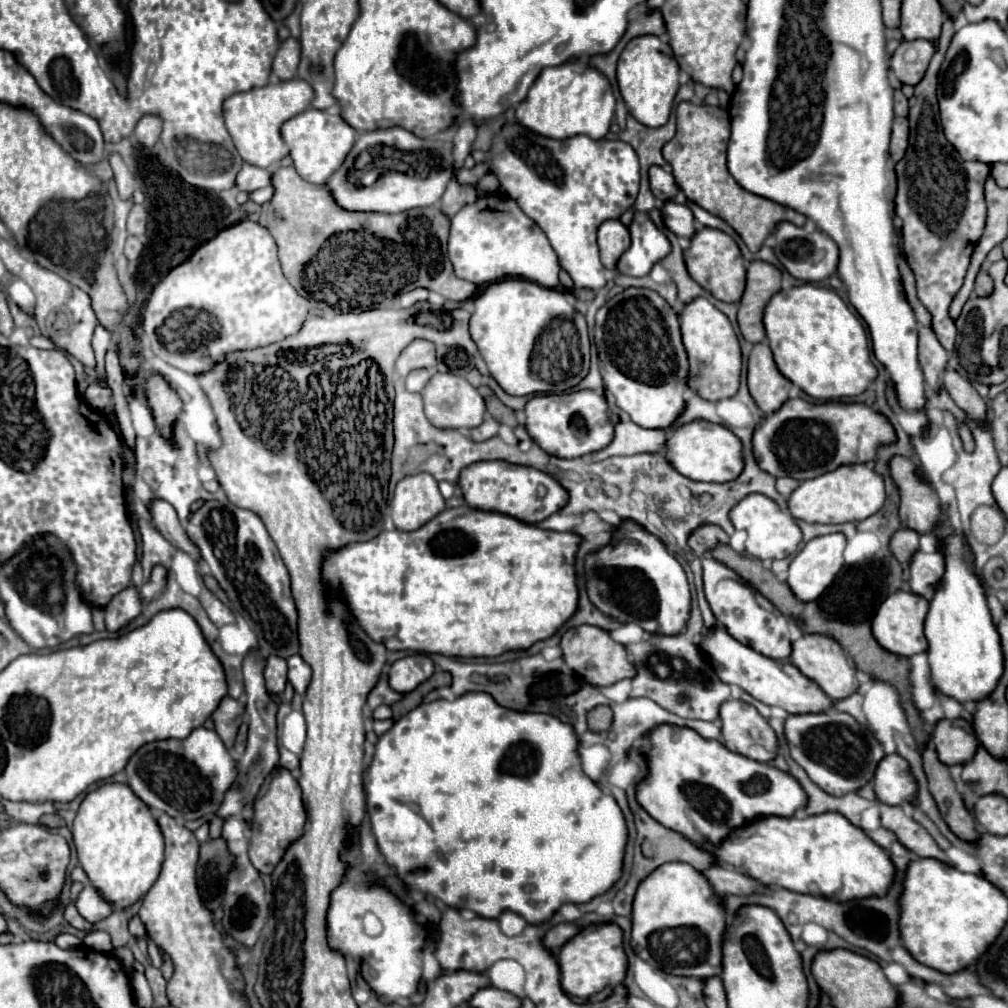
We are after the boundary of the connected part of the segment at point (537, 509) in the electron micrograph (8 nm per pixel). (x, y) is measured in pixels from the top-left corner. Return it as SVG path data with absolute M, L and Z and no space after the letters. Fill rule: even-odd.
M478 461L462 469L456 485L462 491L462 497L470 509L480 511L496 511L510 515L522 523L538 523L550 515L554 515L566 503L566 491L548 475L534 467L512 465L506 461ZM538 485L546 487L546 497L538 499L536 489Z

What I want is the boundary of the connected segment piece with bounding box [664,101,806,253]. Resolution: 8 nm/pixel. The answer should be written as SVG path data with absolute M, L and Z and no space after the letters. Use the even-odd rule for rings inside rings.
M682 101L676 107L676 119L678 119L678 131L672 137L672 141L664 145L664 159L674 169L676 185L686 193L690 201L698 203L702 209L710 211L712 215L724 219L742 237L742 241L752 253L760 249L762 241L774 231L774 225L778 221L790 221L798 227L804 225L806 217L802 213L784 207L780 203L774 203L766 197L754 195L742 189L734 181L734 177L730 177L730 171L726 167L730 117L724 109Z

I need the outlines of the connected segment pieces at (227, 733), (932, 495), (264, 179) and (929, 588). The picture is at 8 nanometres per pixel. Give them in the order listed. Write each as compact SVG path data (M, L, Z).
M228 695L220 701L218 709L212 713L214 729L220 735L220 739L224 741L226 749L232 749L232 745L234 745L234 737L242 723L242 713L244 713L244 705Z
M892 457L888 463L890 475L900 491L898 517L902 525L918 533L932 533L940 521L942 507L932 485L924 483L916 473L916 463L908 457Z
M244 163L242 169L236 175L234 185L236 185L238 191L256 191L256 189L262 189L262 187L270 185L270 171L254 167L250 163Z
M916 551L908 563L908 585L912 593L930 599L934 595L934 585L938 585L938 577L942 577L942 555Z

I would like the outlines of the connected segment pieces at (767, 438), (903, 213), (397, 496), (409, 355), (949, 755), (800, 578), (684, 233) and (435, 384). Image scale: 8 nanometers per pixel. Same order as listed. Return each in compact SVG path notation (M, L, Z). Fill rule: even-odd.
M788 399L778 411L770 413L762 425L754 429L752 435L752 451L758 467L772 477L792 477L798 481L820 477L828 471L834 471L840 465L850 463L866 463L874 459L874 449L884 445L886 441L894 441L894 429L886 421L884 415L876 413L868 405L860 403L808 403L804 399Z
M946 19L946 23L942 25L942 35L938 39L938 51L932 57L924 79L914 87L908 115L910 141L906 155L896 163L896 215L904 223L902 249L916 277L918 299L930 311L932 329L942 347L950 353L956 343L956 325L948 317L948 307L962 287L970 255L984 229L984 181L990 175L990 165L980 161L964 161L942 133L936 101L936 77L952 35L954 21Z
M430 473L404 477L394 491L392 521L400 531L414 531L444 511L444 497Z
M416 339L400 353L400 357L396 361L396 371L398 371L398 375L406 377L414 369L434 367L434 361L436 361L436 347L430 341Z
M942 719L936 723L932 741L936 745L938 759L946 765L966 763L974 755L976 737L972 725L962 719Z
M832 533L832 535L822 535L822 537L814 537L812 541L808 541L804 545L804 549L800 553L796 553L794 561L790 563L790 569L788 569L788 579L786 583L790 585L792 593L808 603L808 601L814 601L830 583L832 579L836 577L836 573L842 569L842 551L846 547L846 539L842 533Z
M666 201L662 207L662 221L664 225L678 237L686 237L690 239L696 231L696 223L694 223L694 215L686 205L674 203L674 201Z
M436 373L432 375L432 379L428 381L428 385L422 391L424 397L424 413L428 417L428 421L438 427L438 429L472 429L478 427L482 423L486 405L482 395L464 379L458 377L454 373Z

